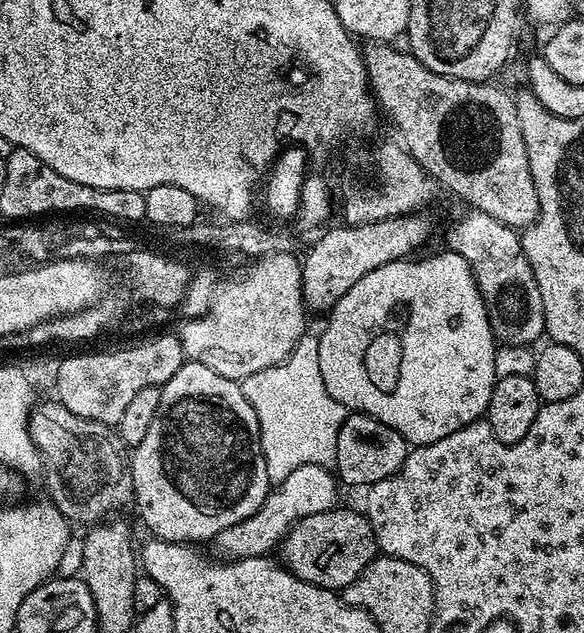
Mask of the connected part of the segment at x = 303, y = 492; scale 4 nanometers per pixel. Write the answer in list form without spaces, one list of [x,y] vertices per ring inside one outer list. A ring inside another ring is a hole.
[[[308,464],[299,466],[299,470],[291,470],[291,474],[287,474],[287,478],[283,478],[283,482],[270,491],[263,506],[259,506],[251,518],[245,518],[235,526],[227,526],[227,530],[215,537],[218,554],[229,560],[269,556],[272,548],[274,551],[280,545],[295,522],[334,508],[338,503],[337,488],[339,489],[338,477],[324,464]]]

